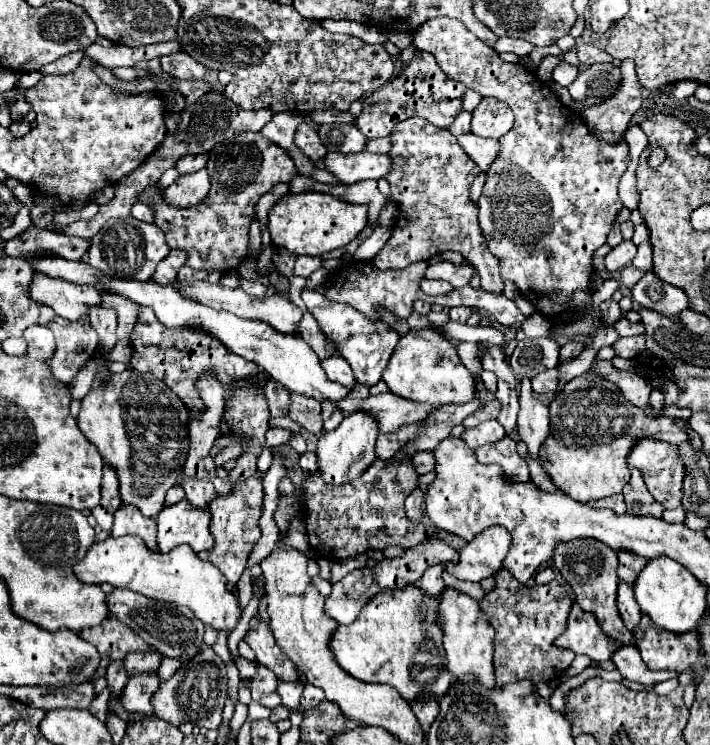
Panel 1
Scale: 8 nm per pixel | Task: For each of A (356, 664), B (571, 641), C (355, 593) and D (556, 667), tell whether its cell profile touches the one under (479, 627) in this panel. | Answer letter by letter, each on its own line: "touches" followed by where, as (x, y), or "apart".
A: touches (442, 643)
B: apart
C: apart
D: touches (492, 641)

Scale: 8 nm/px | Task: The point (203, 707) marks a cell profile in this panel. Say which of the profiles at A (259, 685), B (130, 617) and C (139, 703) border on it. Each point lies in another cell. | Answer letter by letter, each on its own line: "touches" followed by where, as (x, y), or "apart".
A: apart
B: touches (197, 652)
C: touches (151, 698)

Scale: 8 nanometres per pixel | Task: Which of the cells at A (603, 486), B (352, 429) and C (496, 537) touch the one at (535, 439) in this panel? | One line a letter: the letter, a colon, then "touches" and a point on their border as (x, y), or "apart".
A: touches (548, 432)
B: apart
C: apart

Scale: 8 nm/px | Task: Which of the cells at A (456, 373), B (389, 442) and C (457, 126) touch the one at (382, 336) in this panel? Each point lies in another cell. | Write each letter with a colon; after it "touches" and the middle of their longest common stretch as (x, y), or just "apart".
A: touches (389, 359)
B: apart
C: apart

